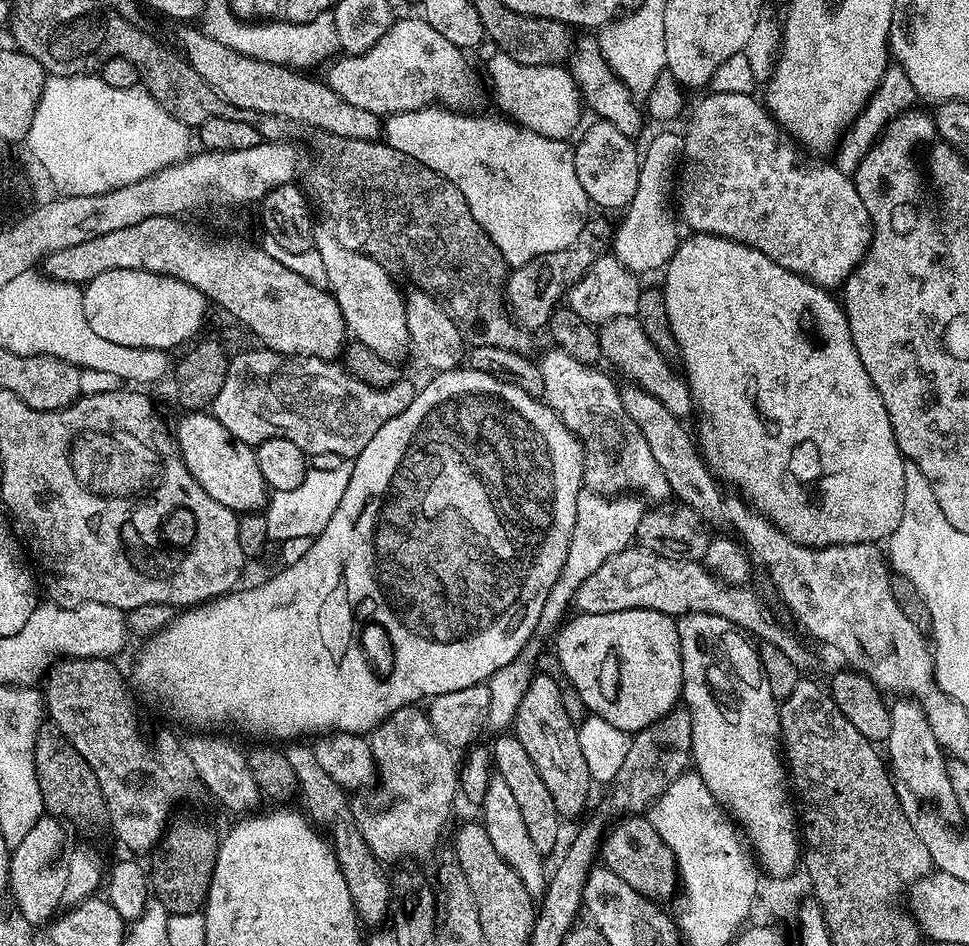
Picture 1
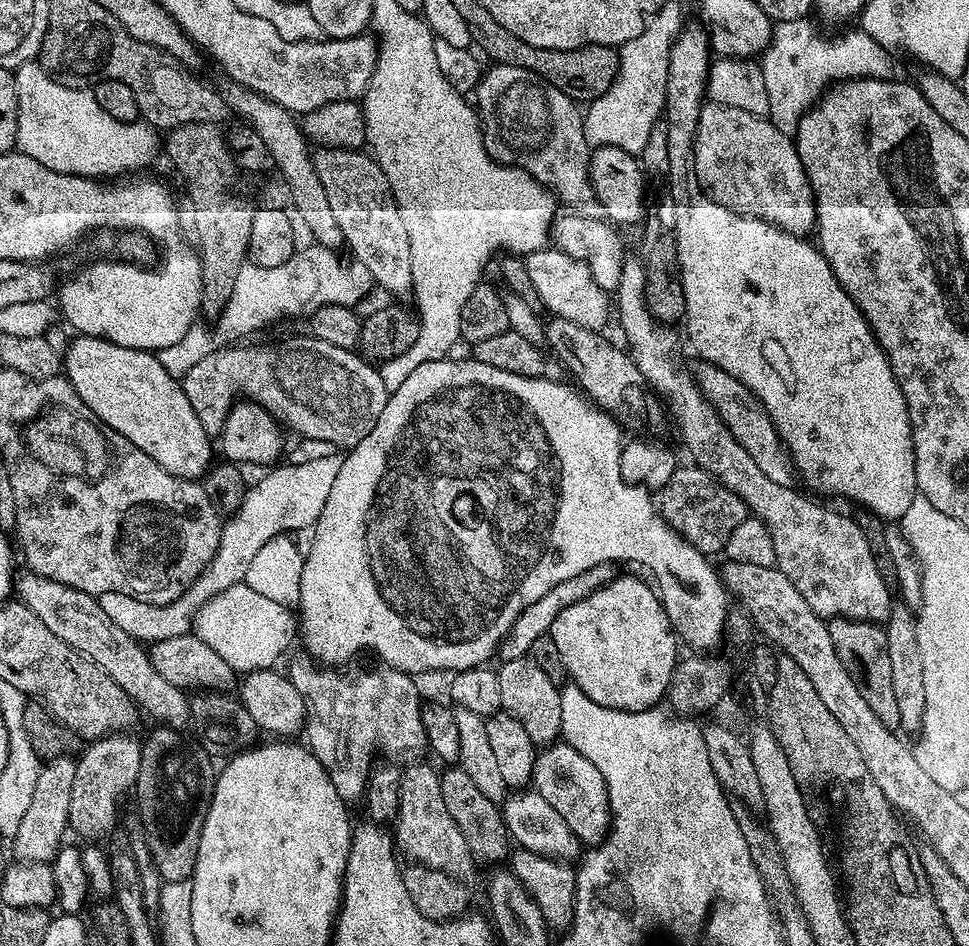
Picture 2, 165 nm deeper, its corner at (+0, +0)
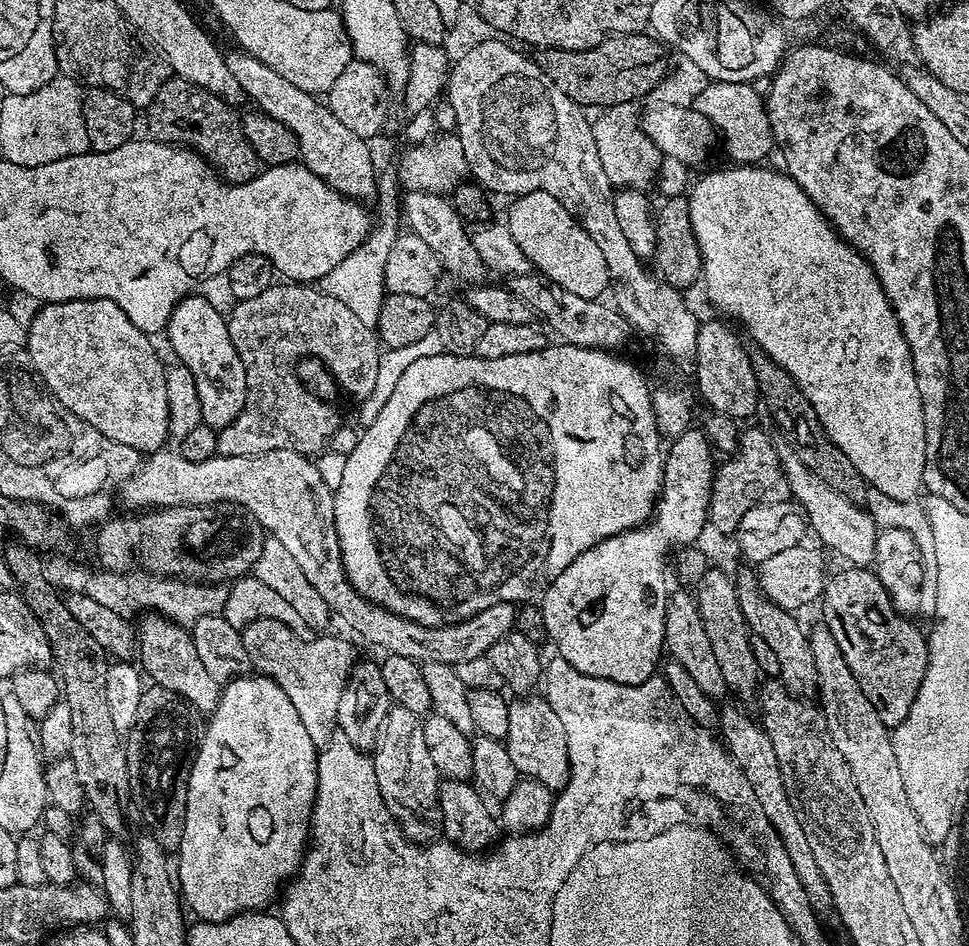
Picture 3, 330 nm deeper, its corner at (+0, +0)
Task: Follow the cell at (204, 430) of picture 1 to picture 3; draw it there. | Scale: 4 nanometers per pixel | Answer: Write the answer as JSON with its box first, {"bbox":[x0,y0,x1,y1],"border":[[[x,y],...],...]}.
{"bbox":[27,298,168,454],"border":[[[106,298],[97,300],[71,300],[58,304],[44,304],[34,322],[27,325],[27,363],[38,377],[39,383],[62,406],[66,406],[78,418],[90,422],[94,430],[106,434],[122,446],[130,446],[141,454],[151,454],[165,447],[168,435],[168,399],[166,398],[166,364],[160,361],[149,333],[138,330],[118,302]]]}

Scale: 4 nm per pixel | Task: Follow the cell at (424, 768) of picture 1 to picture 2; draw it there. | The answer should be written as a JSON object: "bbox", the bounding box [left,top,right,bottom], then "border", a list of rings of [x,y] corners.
{"bbox":[286,654,428,802],"border":[[[307,654],[296,656],[289,662],[286,667],[286,675],[290,683],[294,686],[294,690],[298,690],[298,694],[304,696],[304,715],[306,717],[306,739],[307,747],[312,749],[312,753],[318,758],[318,762],[322,762],[322,766],[326,770],[326,774],[330,774],[330,782],[334,782],[334,790],[338,790],[338,794],[345,800],[345,802],[359,801],[363,797],[365,789],[368,787],[368,778],[374,767],[374,759],[372,755],[375,752],[385,752],[385,757],[391,758],[393,761],[412,762],[417,758],[425,755],[428,739],[426,738],[426,730],[422,726],[422,699],[420,700],[420,692],[416,689],[416,684],[411,675],[407,672],[399,672],[397,668],[391,666],[380,666],[384,668],[368,668],[365,672],[344,672],[348,670],[341,670],[336,666],[321,666],[317,661],[313,660]]]}

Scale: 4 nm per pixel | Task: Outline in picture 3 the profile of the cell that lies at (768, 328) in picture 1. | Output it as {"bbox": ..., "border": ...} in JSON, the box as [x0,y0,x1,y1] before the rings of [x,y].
{"bbox":[686,166,926,501],"border":[[[730,166],[721,172],[712,172],[687,189],[686,195],[690,206],[690,226],[694,226],[694,238],[698,238],[698,250],[702,254],[704,271],[702,287],[708,291],[708,300],[721,312],[719,315],[733,316],[744,323],[748,331],[747,339],[760,348],[786,372],[806,394],[814,414],[822,422],[826,434],[850,458],[850,462],[862,474],[862,478],[873,489],[899,501],[915,501],[916,491],[921,491],[924,482],[924,463],[926,462],[926,426],[922,414],[922,394],[918,394],[918,382],[912,365],[912,355],[906,346],[906,340],[900,329],[898,318],[874,274],[860,252],[851,244],[844,243],[836,229],[829,224],[823,214],[810,202],[810,198],[793,182],[791,176],[783,171],[771,172],[766,166]]]}

